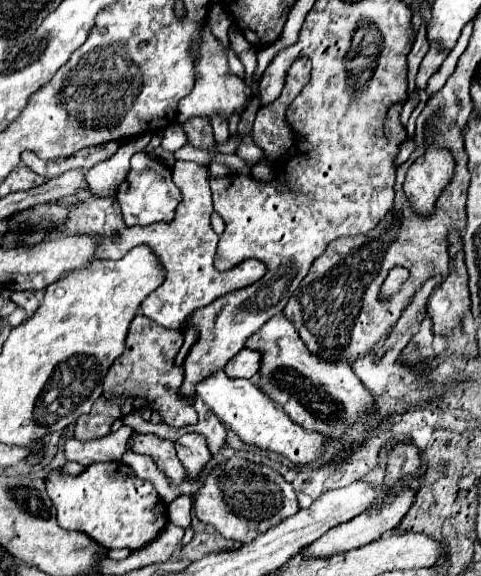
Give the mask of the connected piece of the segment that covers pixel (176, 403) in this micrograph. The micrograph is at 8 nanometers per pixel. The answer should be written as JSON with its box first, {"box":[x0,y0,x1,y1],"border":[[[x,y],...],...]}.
{"box":[75,313,197,441],"border":[[[137,313],[127,331],[125,351],[115,359],[109,373],[103,379],[103,395],[95,401],[91,413],[81,415],[75,421],[75,437],[81,441],[99,439],[109,433],[111,425],[125,415],[149,407],[161,415],[161,421],[171,427],[187,427],[197,423],[197,413],[191,397],[179,397],[183,383],[183,367],[175,365],[175,357],[183,345],[183,335],[165,327],[157,327],[145,315]]]}

